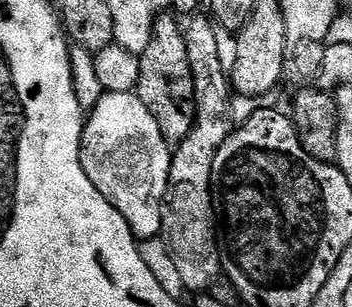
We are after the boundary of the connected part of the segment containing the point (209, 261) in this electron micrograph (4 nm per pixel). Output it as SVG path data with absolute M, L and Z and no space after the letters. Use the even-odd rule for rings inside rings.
M196 16L184 30L186 52L196 89L196 126L175 147L170 164L168 191L162 208L162 237L174 256L174 265L182 276L185 291L207 291L221 277L222 250L218 245L218 215L212 201L212 169L214 156L225 140L232 135L232 98L230 74L218 60L217 27L207 17Z

